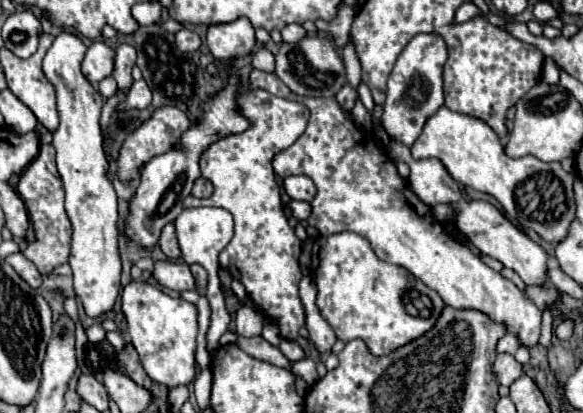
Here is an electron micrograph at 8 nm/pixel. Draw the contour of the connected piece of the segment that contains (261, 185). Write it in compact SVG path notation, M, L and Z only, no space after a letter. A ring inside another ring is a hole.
M255 89L249 93L241 93L237 97L237 107L241 115L249 121L247 131L239 135L227 135L219 139L219 143L211 143L207 151L203 151L203 159L199 159L201 175L207 177L215 193L209 199L197 199L197 197L187 197L183 201L183 207L223 207L233 215L235 221L235 235L229 241L229 245L219 253L219 265L227 269L235 279L239 279L247 291L247 297L253 301L253 305L273 323L279 323L279 335L287 341L295 341L299 335L299 329L305 325L305 309L299 299L299 279L301 279L301 269L299 269L299 253L301 253L301 241L297 239L295 231L291 229L285 213L281 211L281 191L275 181L273 173L273 157L287 149L295 139L305 131L307 121L309 121L309 111L297 101L289 101L277 95L271 95L269 91Z

